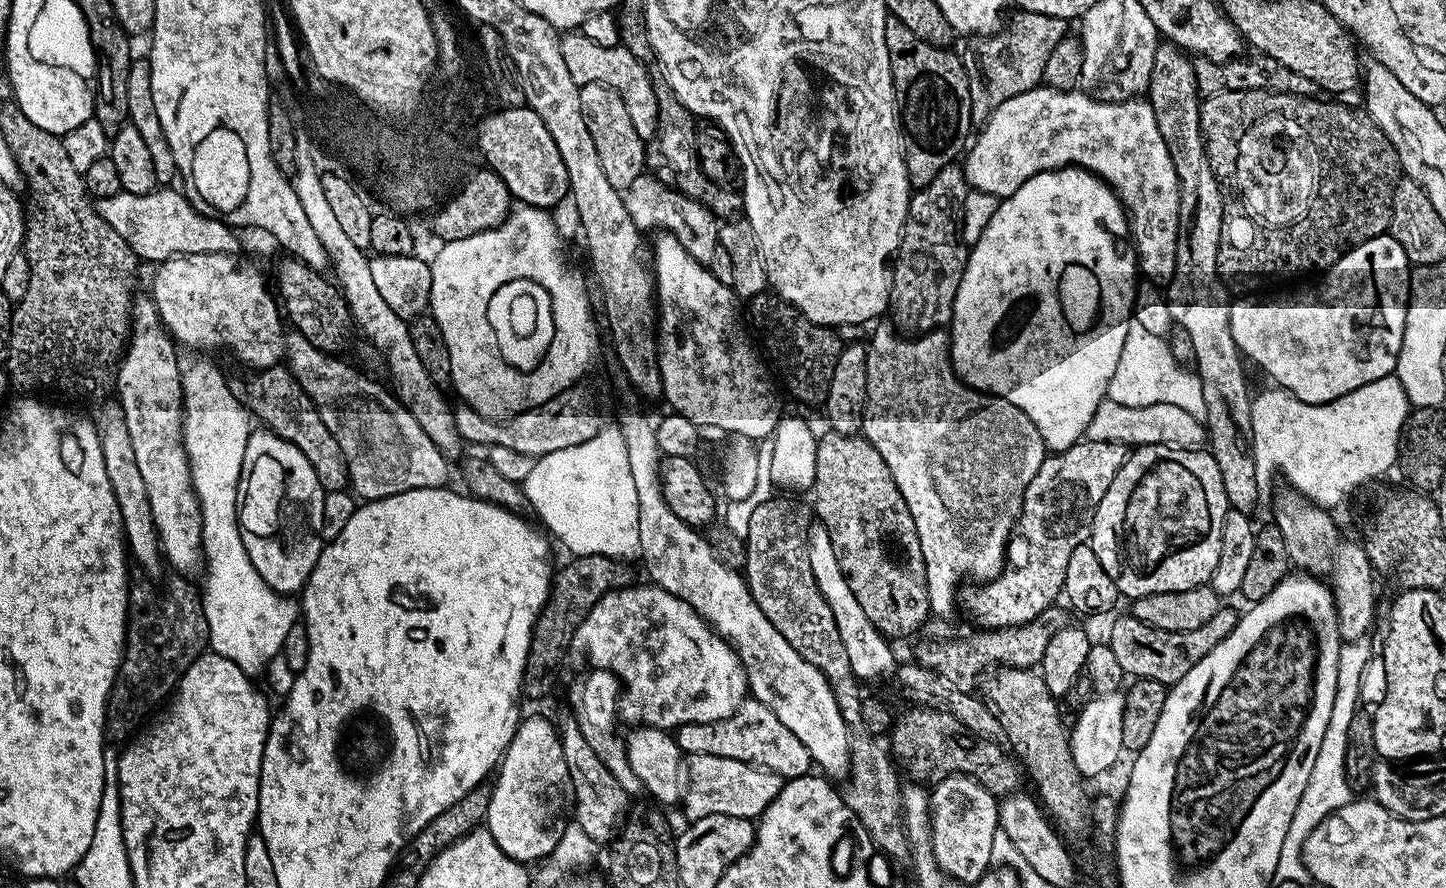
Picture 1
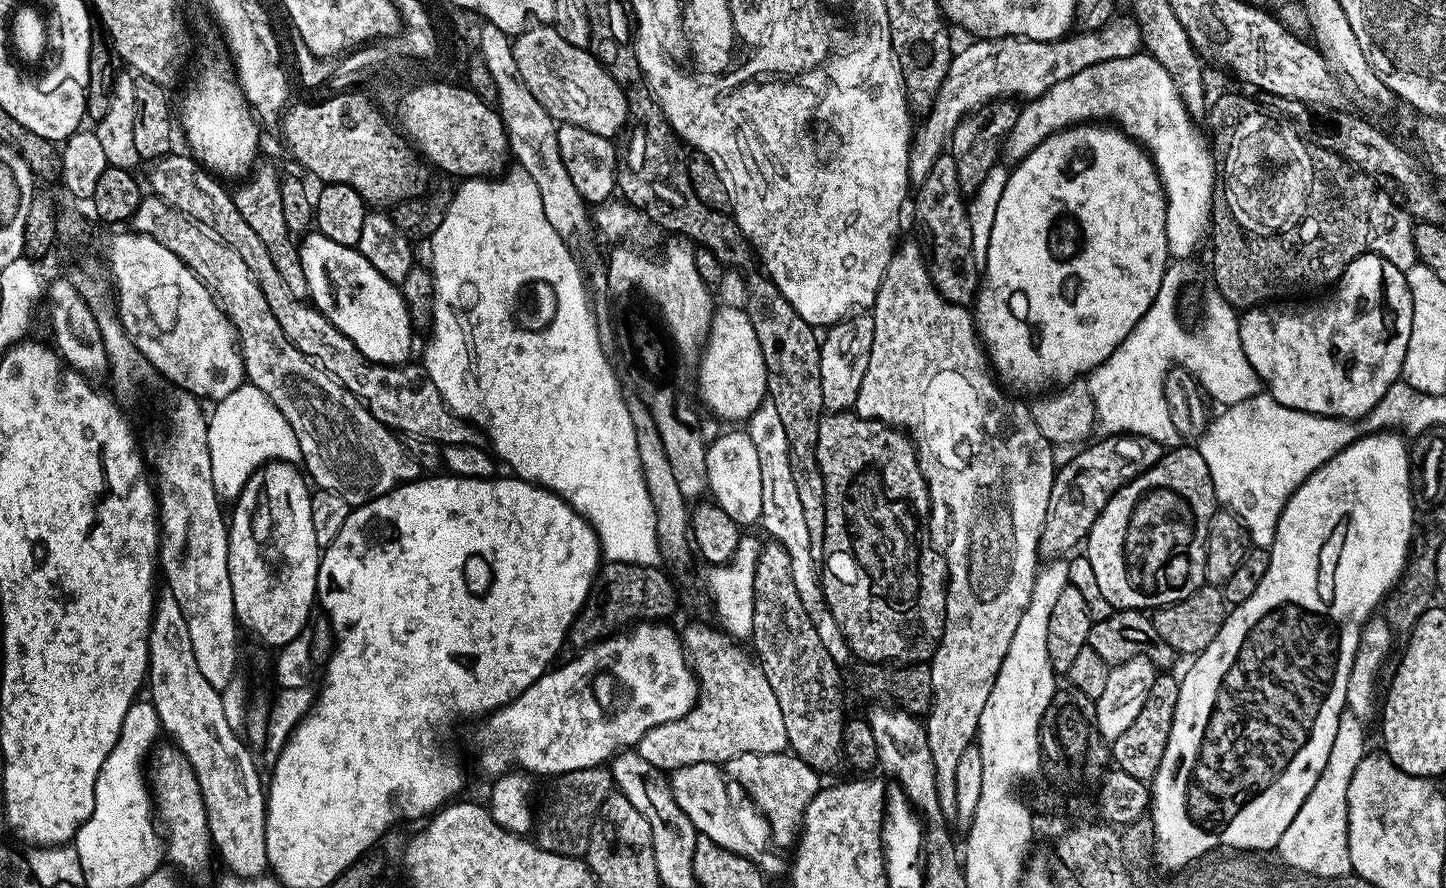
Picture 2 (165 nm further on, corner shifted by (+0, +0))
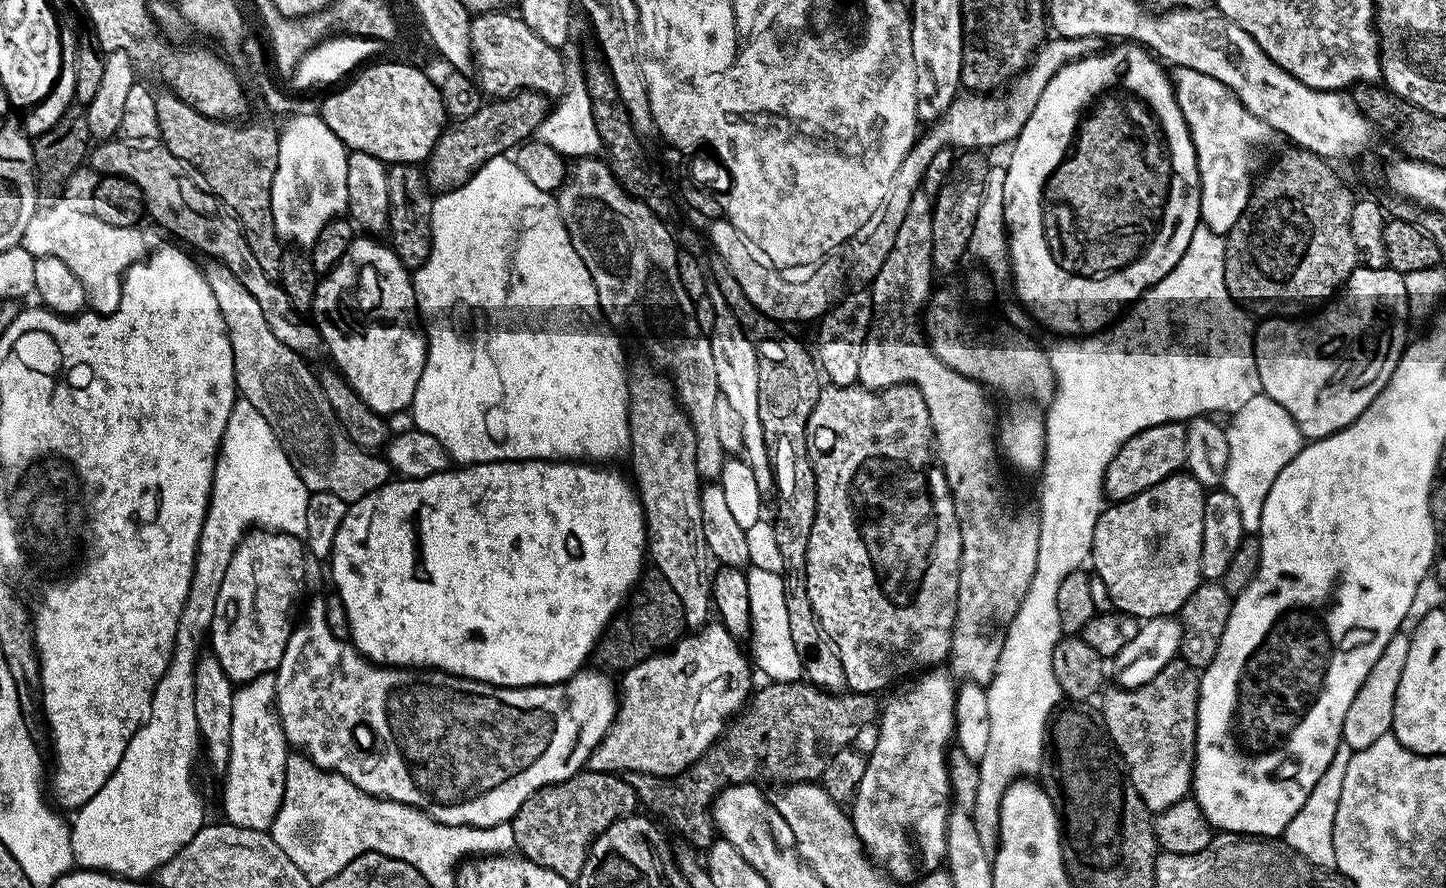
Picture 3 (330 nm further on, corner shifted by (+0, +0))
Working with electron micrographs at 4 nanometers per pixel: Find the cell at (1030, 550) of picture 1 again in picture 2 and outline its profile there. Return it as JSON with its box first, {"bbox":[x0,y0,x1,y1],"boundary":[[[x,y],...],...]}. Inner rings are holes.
{"bbox":[1040,434,1166,557],"boundary":[[[1112,434],[1100,439],[1104,440],[1098,441],[1097,444],[1089,443],[1080,450],[1085,452],[1078,453],[1073,460],[1057,467],[1050,490],[1050,506],[1046,510],[1046,522],[1040,535],[1041,557],[1063,557],[1073,551],[1071,548],[1079,540],[1080,543],[1087,541],[1088,531],[1092,529],[1112,495],[1154,467],[1166,451],[1164,445],[1158,441],[1139,434]]]}

